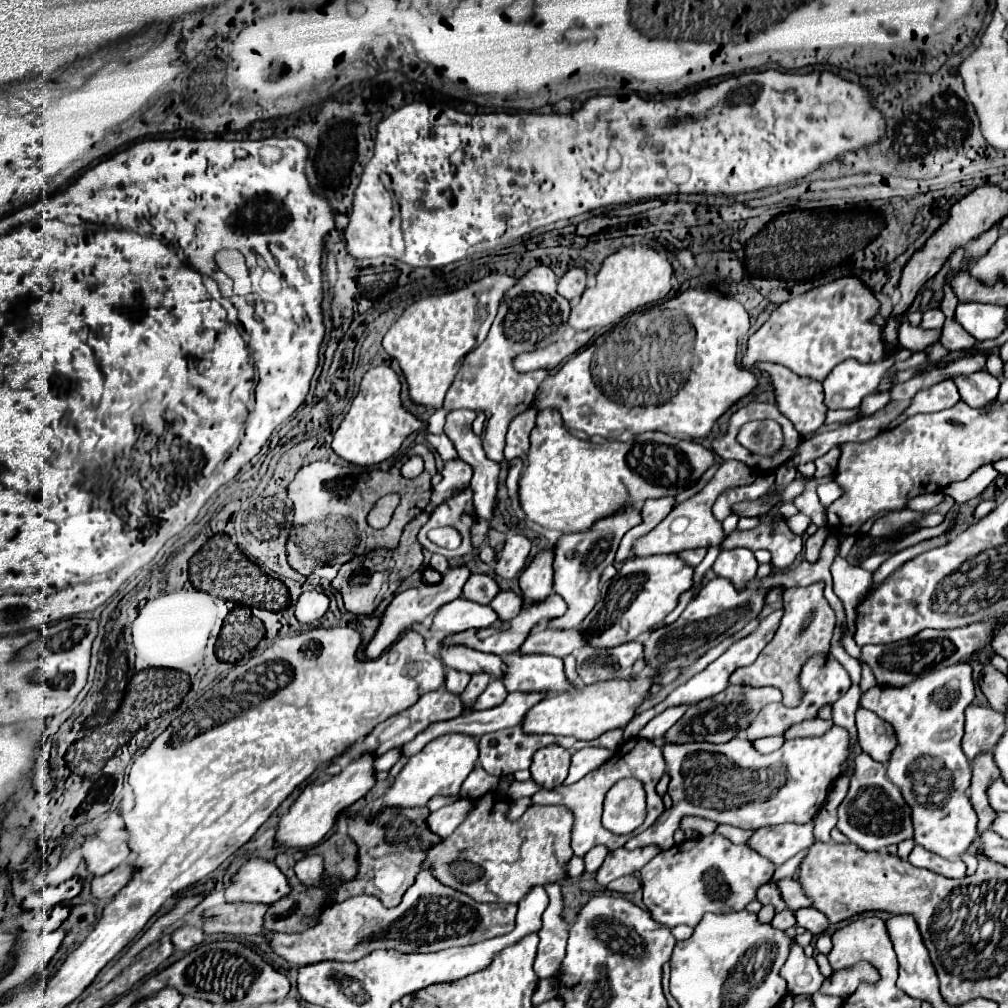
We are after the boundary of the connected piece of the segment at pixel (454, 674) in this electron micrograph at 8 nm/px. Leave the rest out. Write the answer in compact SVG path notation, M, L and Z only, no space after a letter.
M451 669L451 671L445 675L445 689L459 695L459 693L467 687L469 679L471 679L469 673L461 673L461 671L453 671L453 669Z

